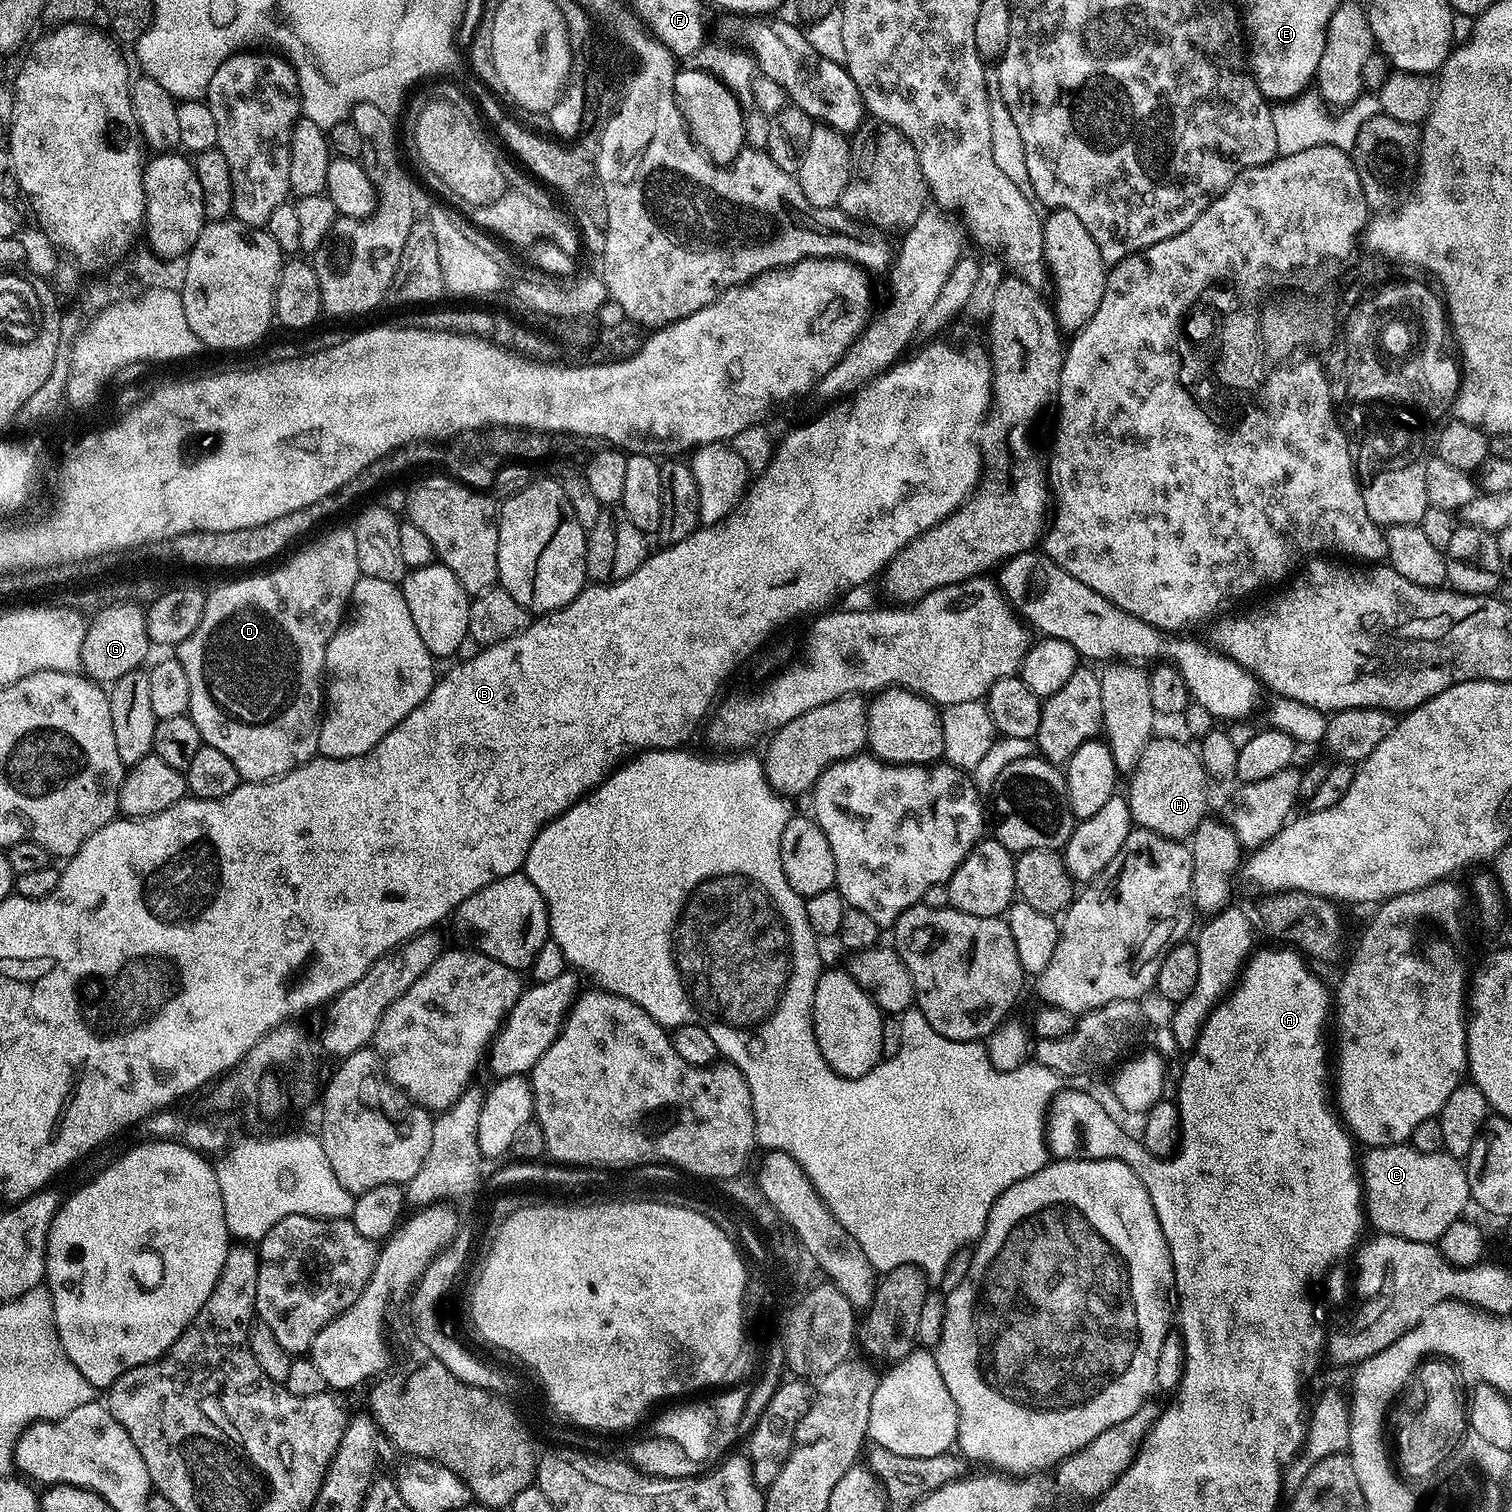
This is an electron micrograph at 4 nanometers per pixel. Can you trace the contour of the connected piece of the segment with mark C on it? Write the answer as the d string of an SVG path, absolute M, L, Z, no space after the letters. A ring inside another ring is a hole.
M1405 1142L1402 1144L1391 1144L1389 1148L1368 1148L1366 1154L1368 1154L1368 1157L1365 1158L1363 1157L1362 1160L1362 1180L1363 1183L1366 1185L1366 1218L1367 1221L1372 1224L1374 1227L1376 1227L1375 1231L1377 1233L1386 1235L1386 1236L1397 1236L1398 1238L1406 1238L1410 1242L1422 1242L1423 1244L1431 1244L1433 1242L1438 1242L1442 1238L1442 1234L1446 1234L1446 1230L1450 1226L1450 1222L1454 1222L1455 1220L1461 1219L1465 1215L1464 1212L1464 1207L1469 1207L1470 1204L1470 1186L1468 1185L1468 1169L1465 1167L1463 1163L1457 1157L1455 1156L1449 1156L1447 1152L1435 1152L1434 1154L1422 1154L1421 1152L1418 1151L1417 1148L1412 1147L1411 1143Z

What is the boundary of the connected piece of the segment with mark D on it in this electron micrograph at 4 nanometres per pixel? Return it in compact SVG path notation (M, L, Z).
M336 528L333 532L325 534L321 540L308 544L293 560L285 562L281 568L268 572L265 576L252 576L256 574L244 574L241 580L232 580L221 588L207 593L202 610L202 622L178 646L178 658L182 662L182 670L186 670L186 679L190 682L190 706L187 715L191 716L194 726L198 726L198 734L204 744L214 746L221 754L226 754L230 762L234 762L234 770L238 770L241 781L259 782L261 780L274 780L277 776L284 776L290 770L294 770L299 764L304 764L317 755L318 734L322 719L322 701L326 692L322 687L325 679L324 659L326 658L326 646L330 638L339 630L349 607L352 591L360 581L361 571L358 566L358 542L354 538L352 528Z

